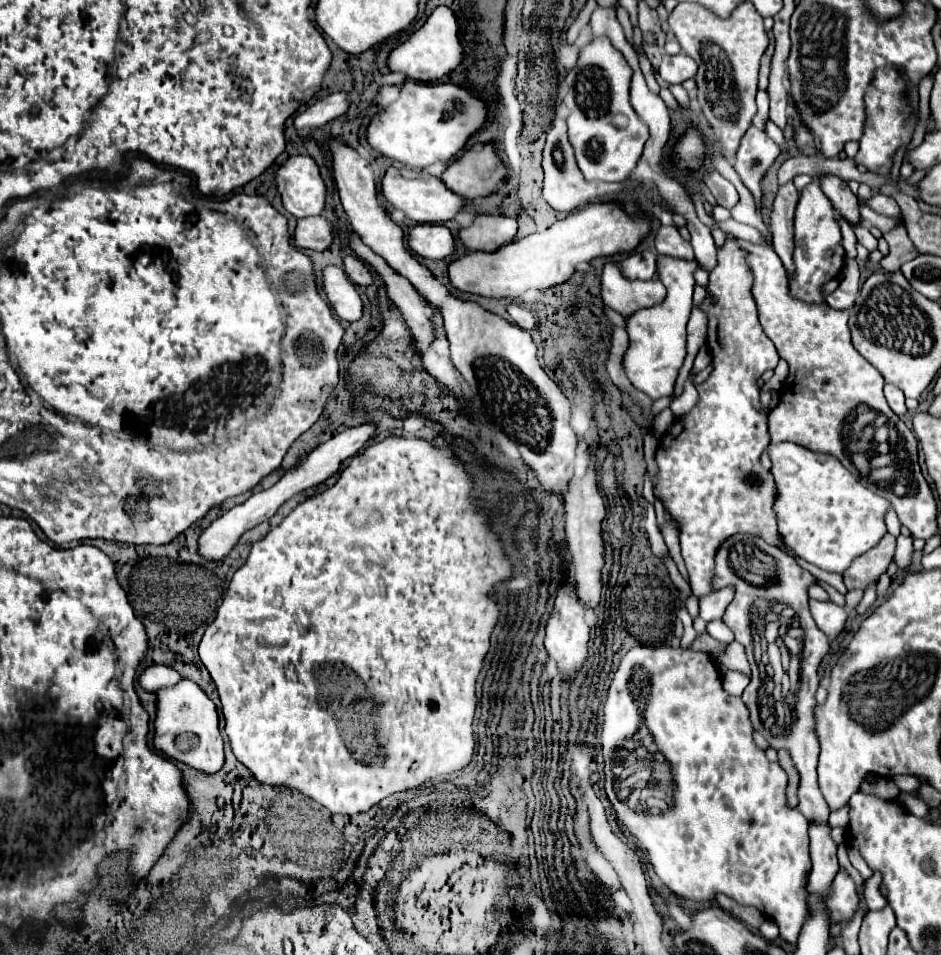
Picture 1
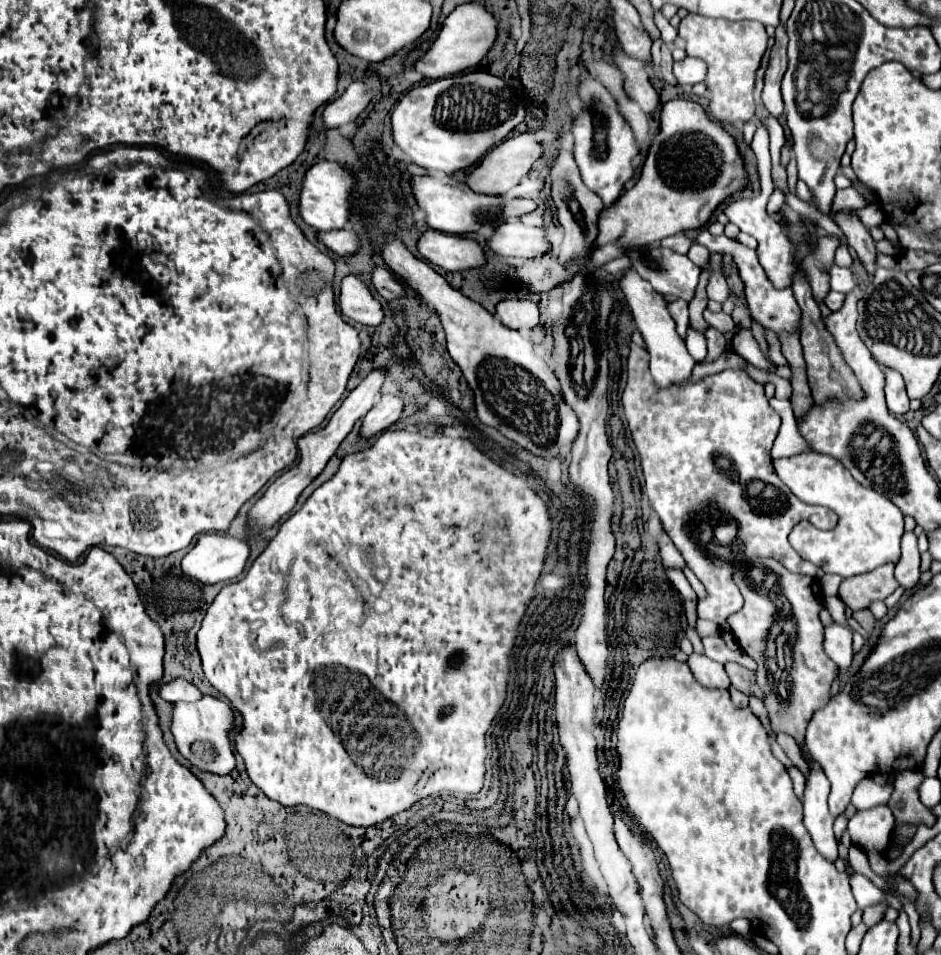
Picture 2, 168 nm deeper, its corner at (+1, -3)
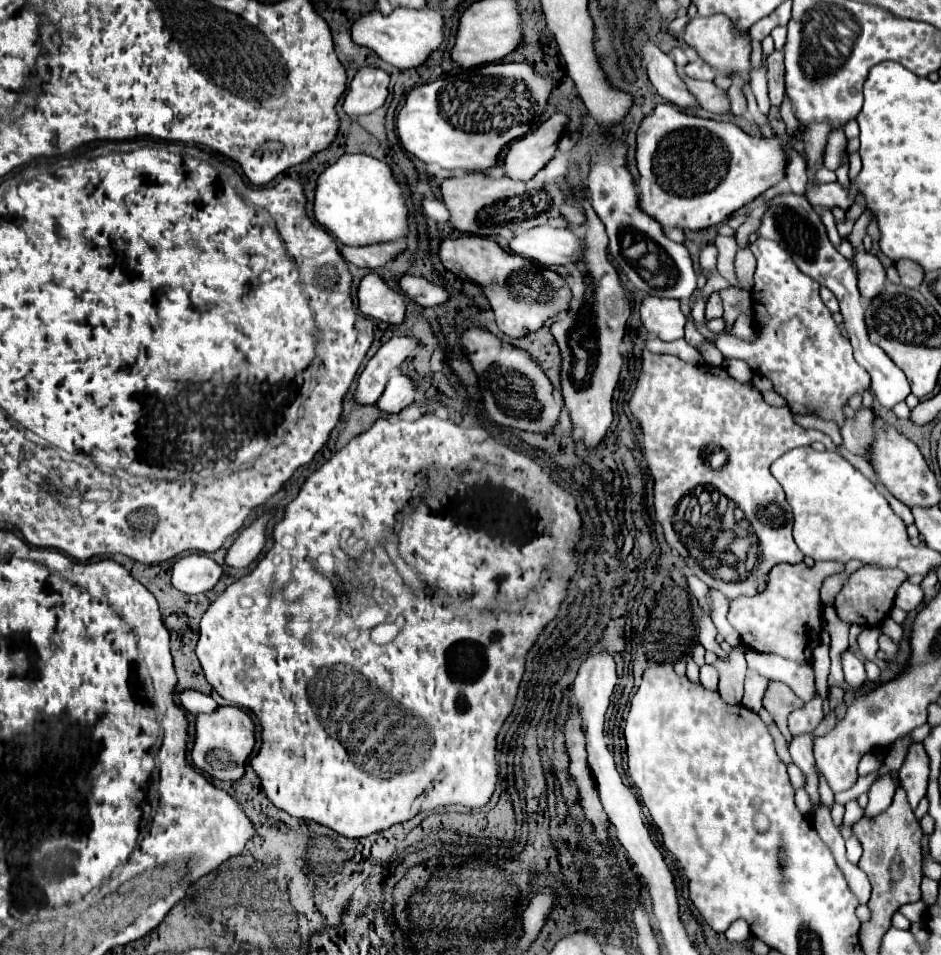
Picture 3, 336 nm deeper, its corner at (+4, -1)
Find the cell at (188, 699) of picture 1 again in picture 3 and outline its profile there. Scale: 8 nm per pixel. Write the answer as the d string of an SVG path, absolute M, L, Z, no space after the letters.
M218 707L212 715L196 717L196 741L192 761L198 769L220 781L238 781L246 771L246 761L256 745L254 721L238 707Z

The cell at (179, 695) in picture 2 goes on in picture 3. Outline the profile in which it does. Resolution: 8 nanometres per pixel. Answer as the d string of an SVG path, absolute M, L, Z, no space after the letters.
M182 691L180 693L180 703L186 711L198 715L198 713L212 713L214 709L218 709L218 703L210 697L210 695L204 695L200 691Z

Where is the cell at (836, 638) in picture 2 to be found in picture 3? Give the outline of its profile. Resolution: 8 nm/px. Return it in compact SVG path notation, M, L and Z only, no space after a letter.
M846 649L844 655L842 655L842 669L844 669L844 677L846 677L846 681L848 681L850 685L858 687L858 685L862 685L862 683L866 681L866 669L864 669L864 665L850 653L850 649Z

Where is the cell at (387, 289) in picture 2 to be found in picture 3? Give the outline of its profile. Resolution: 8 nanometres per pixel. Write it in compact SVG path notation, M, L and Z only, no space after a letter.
M404 275L400 279L400 289L420 307L438 307L450 299L450 293L442 285L434 285L418 275Z

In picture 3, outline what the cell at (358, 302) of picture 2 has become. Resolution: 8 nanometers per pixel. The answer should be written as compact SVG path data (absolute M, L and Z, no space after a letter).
M370 273L360 283L358 309L372 319L400 325L406 313L406 297L392 289L380 275Z

